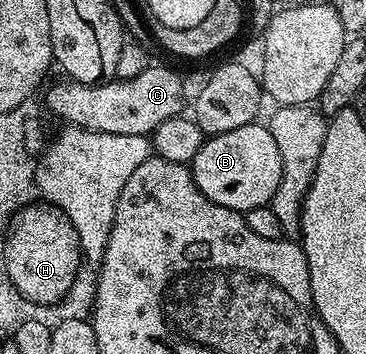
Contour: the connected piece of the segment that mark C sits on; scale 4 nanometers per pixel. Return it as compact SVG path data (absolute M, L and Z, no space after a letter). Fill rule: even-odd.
M152 63L136 79L103 81L100 85L85 85L79 81L61 79L50 90L47 88L46 105L50 113L67 126L91 129L97 133L112 135L153 135L156 127L166 119L172 119L183 112L182 100L186 89L182 77L166 65Z

